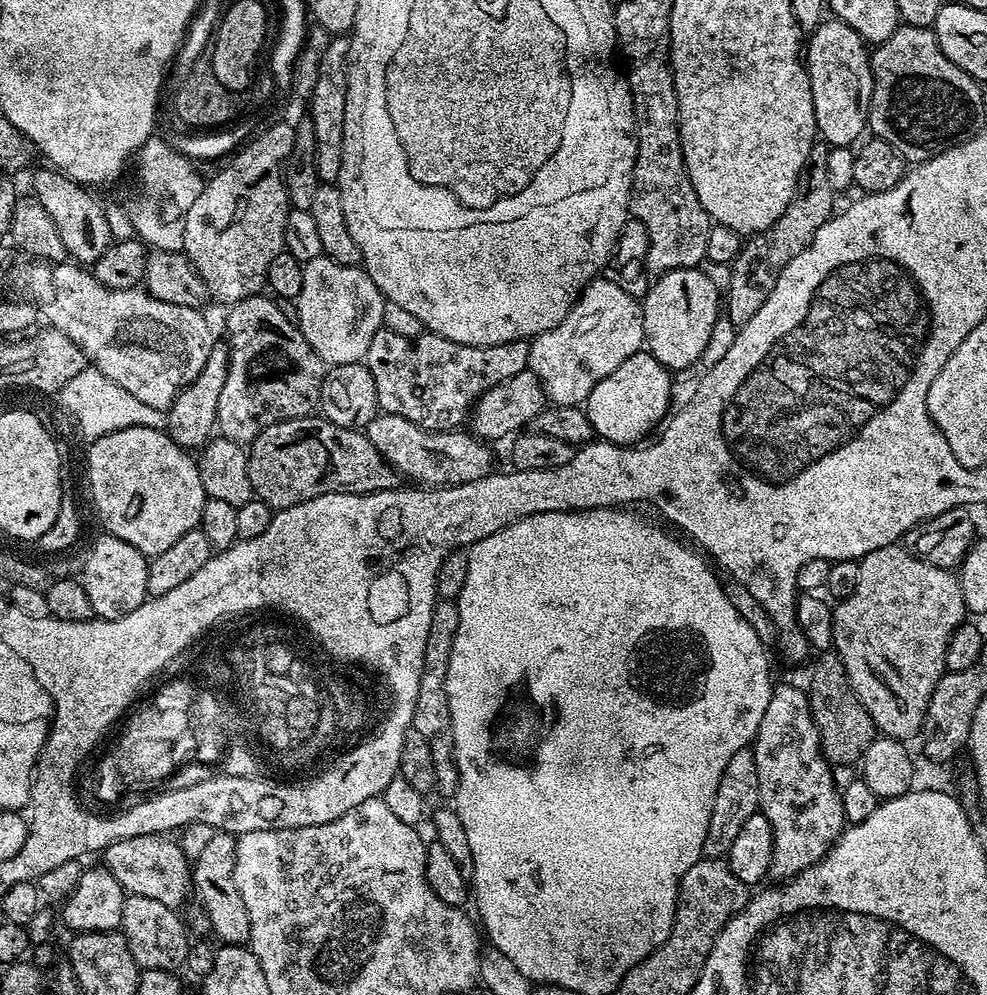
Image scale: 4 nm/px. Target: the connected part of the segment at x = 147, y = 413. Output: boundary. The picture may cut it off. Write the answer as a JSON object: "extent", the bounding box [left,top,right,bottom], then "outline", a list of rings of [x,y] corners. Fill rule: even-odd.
{"extent":[58,366,168,442],"outline":[[[85,366],[82,374],[74,374],[70,382],[60,389],[58,399],[64,403],[64,408],[76,419],[76,424],[80,427],[80,432],[88,442],[105,436],[118,430],[127,428],[159,428],[167,429],[168,417],[165,409],[146,406],[146,402],[138,402],[134,394],[122,390],[106,374],[102,374],[98,369]]]}

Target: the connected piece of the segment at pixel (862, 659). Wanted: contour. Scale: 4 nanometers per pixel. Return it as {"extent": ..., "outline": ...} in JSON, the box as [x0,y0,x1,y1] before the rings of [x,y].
{"extent":[832,543,966,742],"outline":[[[899,543],[875,548],[870,554],[860,557],[858,563],[860,573],[854,594],[839,601],[832,609],[832,648],[842,666],[846,666],[848,681],[876,723],[877,733],[892,740],[908,742],[915,732],[917,735],[923,729],[934,686],[938,686],[946,671],[944,663],[948,643],[956,627],[966,620],[960,577],[955,571],[922,562]]]}

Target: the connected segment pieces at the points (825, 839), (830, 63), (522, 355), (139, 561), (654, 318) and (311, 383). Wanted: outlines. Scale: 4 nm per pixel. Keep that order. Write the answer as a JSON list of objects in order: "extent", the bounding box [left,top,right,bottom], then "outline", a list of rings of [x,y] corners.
[{"extent":[754,683,846,882],"outline":[[[777,683],[773,687],[770,694],[770,702],[766,706],[766,714],[762,714],[762,722],[756,731],[756,739],[754,741],[754,751],[757,762],[758,772],[758,794],[760,795],[759,811],[764,813],[764,816],[770,822],[772,827],[772,861],[770,862],[770,870],[768,876],[771,879],[776,879],[776,882],[787,882],[796,876],[802,870],[806,870],[810,866],[819,864],[823,860],[824,855],[832,849],[841,832],[846,827],[844,818],[844,811],[842,810],[842,802],[840,801],[841,789],[832,780],[833,765],[829,764],[828,759],[825,758],[824,753],[820,750],[820,735],[818,734],[818,726],[812,717],[812,711],[808,705],[807,695],[803,691],[800,692],[792,684]]]},{"extent":[806,18,872,148],"outline":[[[828,18],[820,23],[809,40],[812,41],[809,44],[807,41],[806,44],[806,67],[814,98],[817,133],[822,137],[823,143],[832,148],[855,145],[855,140],[868,128],[868,106],[872,102],[872,61],[866,42],[849,24],[843,24],[835,18]]]},{"extent":[363,330,529,432],"outline":[[[381,330],[370,338],[370,350],[364,355],[363,363],[368,365],[376,387],[376,402],[383,411],[398,414],[419,428],[433,432],[456,430],[469,419],[470,409],[479,400],[482,393],[498,386],[504,380],[514,378],[514,374],[528,368],[529,341],[515,340],[489,348],[475,348],[446,338],[436,336],[427,330],[418,336],[403,336],[387,330]]]},{"extent":[82,534,148,620],"outline":[[[100,534],[96,545],[88,552],[84,560],[82,583],[90,597],[90,606],[94,606],[96,616],[101,620],[117,620],[130,614],[138,605],[143,604],[146,590],[146,570],[148,560],[134,546],[122,542],[117,536]]]},{"extent":[642,267,718,370],"outline":[[[695,267],[663,273],[657,279],[660,281],[649,287],[647,296],[642,300],[647,351],[669,370],[688,368],[703,357],[708,335],[714,330],[718,319],[717,285],[712,283],[707,271],[700,271],[704,270]]]},{"extent":[216,294,326,442],"outline":[[[257,294],[245,296],[227,309],[228,373],[216,415],[226,439],[251,442],[263,428],[307,416],[319,405],[326,365],[308,345],[293,317],[279,306],[275,299]]]}]

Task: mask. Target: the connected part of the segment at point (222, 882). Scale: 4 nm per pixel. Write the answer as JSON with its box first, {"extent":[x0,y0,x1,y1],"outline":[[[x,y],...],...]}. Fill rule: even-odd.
{"extent":[192,830,250,945],"outline":[[[216,830],[210,842],[203,847],[202,854],[192,865],[192,886],[194,896],[200,899],[199,906],[209,920],[211,935],[220,939],[221,945],[247,945],[250,941],[250,914],[238,894],[238,882],[234,882],[234,858],[236,857],[236,836],[230,832]]]}

